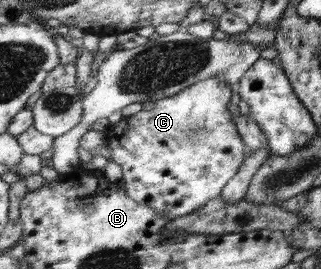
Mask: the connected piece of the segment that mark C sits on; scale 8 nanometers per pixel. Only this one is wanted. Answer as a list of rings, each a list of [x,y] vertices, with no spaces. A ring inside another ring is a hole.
[[[209,77],[174,96],[147,101],[138,114],[123,117],[118,123],[110,125],[105,132],[106,145],[111,148],[110,160],[122,168],[121,183],[125,185],[127,195],[139,203],[155,207],[157,213],[173,220],[202,208],[211,198],[222,194],[223,188],[242,168],[245,160],[245,144],[229,111],[231,98],[233,92],[225,79]]]

